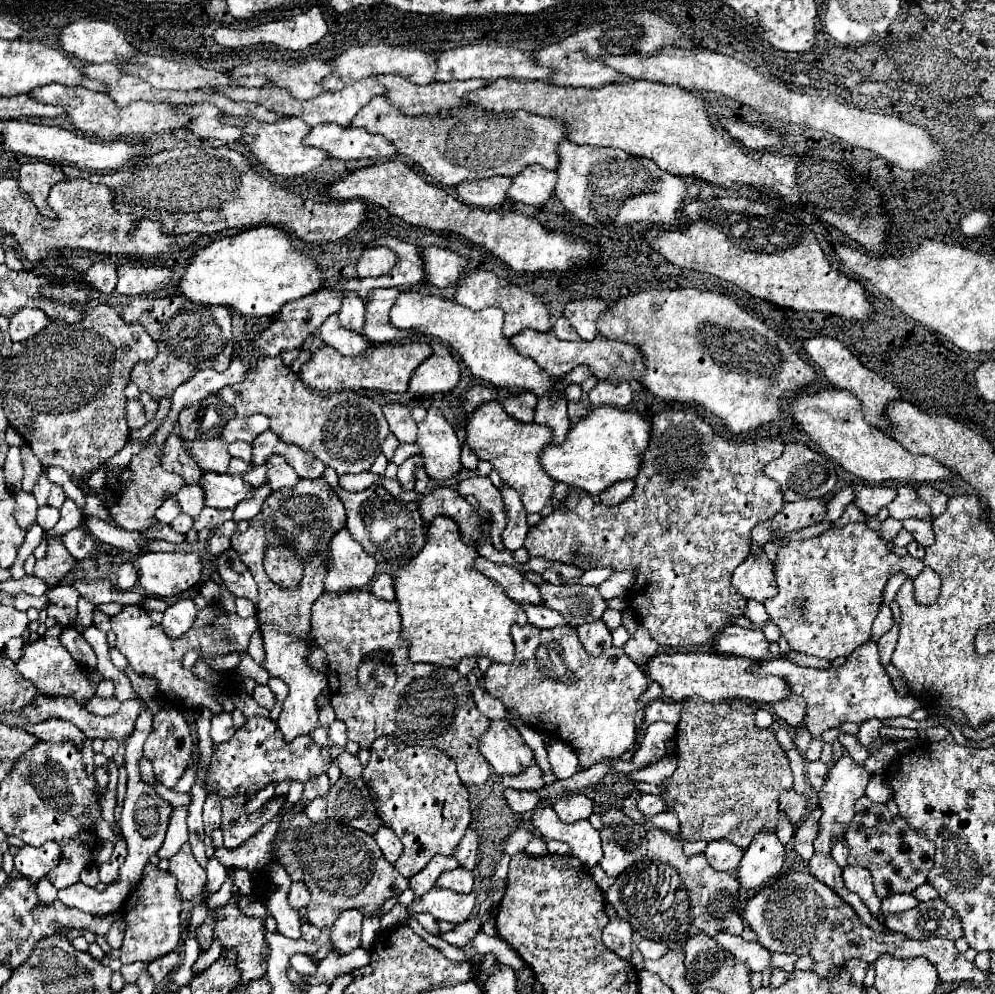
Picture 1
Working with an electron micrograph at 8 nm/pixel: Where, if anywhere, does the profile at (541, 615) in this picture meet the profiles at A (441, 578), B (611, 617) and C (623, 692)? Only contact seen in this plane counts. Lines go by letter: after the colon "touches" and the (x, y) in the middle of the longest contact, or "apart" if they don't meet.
A: touches (525, 613)
B: apart
C: touches (548, 628)

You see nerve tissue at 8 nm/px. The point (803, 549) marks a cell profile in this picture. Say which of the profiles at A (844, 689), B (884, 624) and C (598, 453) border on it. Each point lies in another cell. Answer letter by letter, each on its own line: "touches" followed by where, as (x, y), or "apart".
A: touches (857, 648)
B: touches (873, 620)
C: apart

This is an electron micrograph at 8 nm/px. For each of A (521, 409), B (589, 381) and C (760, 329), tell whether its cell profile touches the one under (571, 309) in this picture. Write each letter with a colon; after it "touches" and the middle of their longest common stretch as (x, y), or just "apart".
A: apart
B: apart
C: touches (599, 318)

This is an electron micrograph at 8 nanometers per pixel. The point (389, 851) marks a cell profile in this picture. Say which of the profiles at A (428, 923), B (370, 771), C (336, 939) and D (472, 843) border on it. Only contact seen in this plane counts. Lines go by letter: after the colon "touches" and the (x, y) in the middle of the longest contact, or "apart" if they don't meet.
A: apart
B: touches (398, 838)
C: apart
D: apart

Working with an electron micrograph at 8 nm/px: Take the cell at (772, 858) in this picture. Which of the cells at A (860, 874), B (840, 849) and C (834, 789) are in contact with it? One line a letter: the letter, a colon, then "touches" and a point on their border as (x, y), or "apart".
A: apart
B: apart
C: apart

